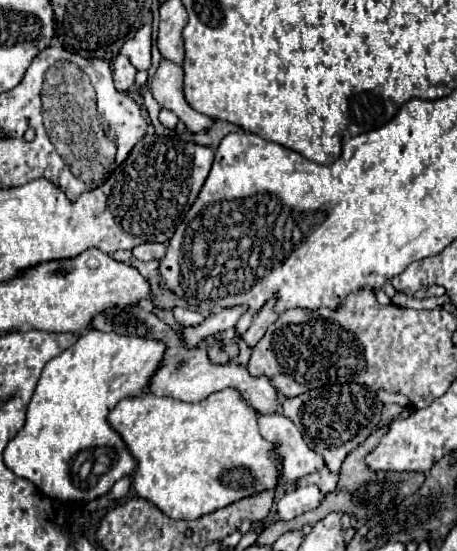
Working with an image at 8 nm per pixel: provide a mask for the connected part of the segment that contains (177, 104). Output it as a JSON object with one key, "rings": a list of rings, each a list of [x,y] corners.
{"rings":[[[162,60],[162,64],[158,66],[152,78],[152,94],[158,104],[174,112],[186,124],[186,130],[192,134],[202,134],[214,124],[214,118],[196,112],[186,102],[182,86],[182,68],[170,60]]]}

